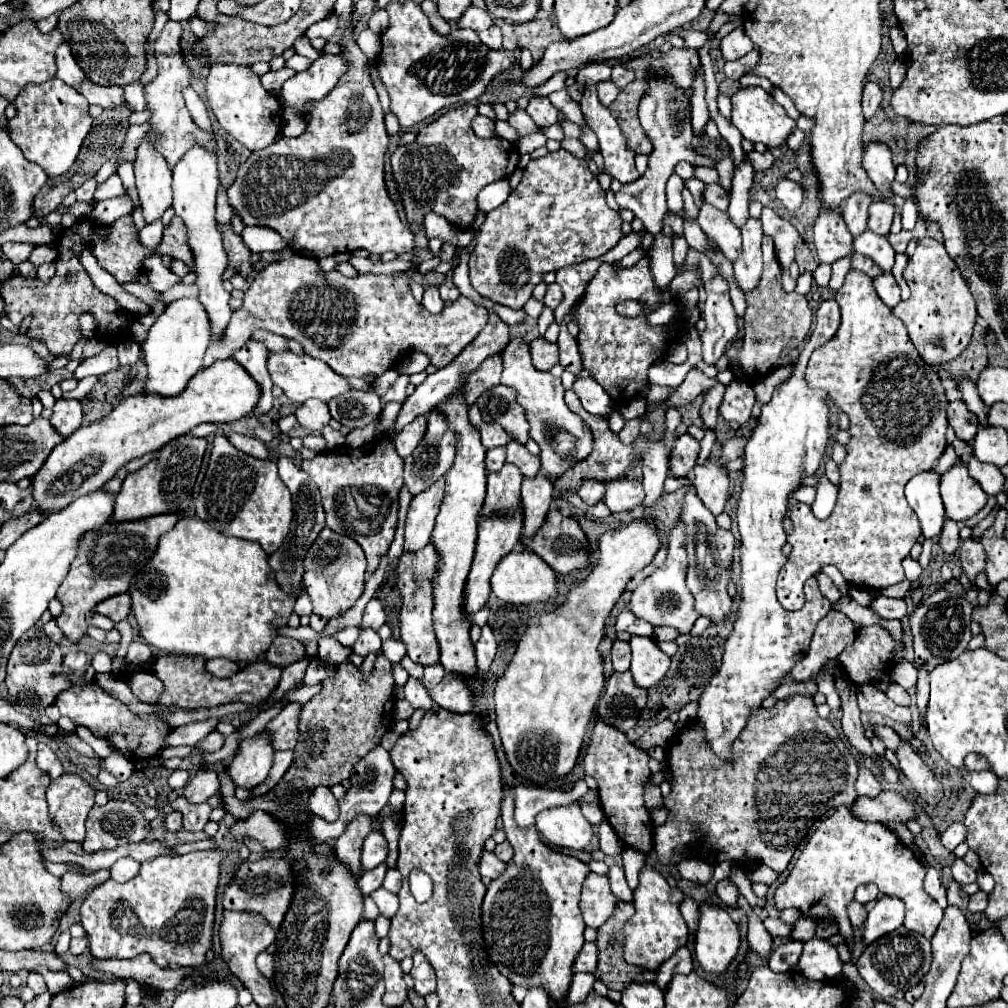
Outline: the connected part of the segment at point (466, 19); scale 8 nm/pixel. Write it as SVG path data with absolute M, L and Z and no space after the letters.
M470 5L466 9L466 13L456 21L456 27L468 27L468 29L474 29L474 31L484 31L486 27L492 25L492 19L488 15L486 9L480 9L476 5Z

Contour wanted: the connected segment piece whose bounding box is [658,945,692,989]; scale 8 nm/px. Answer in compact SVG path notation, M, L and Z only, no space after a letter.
M686 945L678 947L678 951L668 961L664 961L662 967L658 969L660 989L666 989L666 983L670 983L674 973L690 973L690 971L692 971L692 953Z

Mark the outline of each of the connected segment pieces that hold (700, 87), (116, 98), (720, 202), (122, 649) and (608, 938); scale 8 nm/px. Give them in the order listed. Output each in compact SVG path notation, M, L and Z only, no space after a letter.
M698 71L696 81L692 85L694 95L690 97L690 101L692 101L692 127L694 127L694 135L698 135L698 131L702 131L704 125L706 125L706 121L710 119L710 113L708 113L706 101L704 101L706 87L704 87L704 79L702 77L704 77L702 71Z
M86 79L84 85L80 87L80 93L88 99L90 105L100 105L102 109L114 109L124 105L122 87L100 87Z
M718 183L716 185L706 185L704 199L706 199L706 203L714 205L720 211L724 211L728 207L728 191Z
M120 621L120 623L116 625L116 629L120 631L122 639L120 639L119 648L117 649L115 655L125 658L127 655L128 647L130 643L132 643L132 627L130 627L130 623L128 623L128 621Z
M616 903L614 913L610 919L598 929L596 945L598 945L598 967L596 967L596 979L602 981L608 989L620 991L620 987L626 987L630 983L654 983L656 973L628 965L622 957L622 941L624 941L624 925L634 915L632 903Z

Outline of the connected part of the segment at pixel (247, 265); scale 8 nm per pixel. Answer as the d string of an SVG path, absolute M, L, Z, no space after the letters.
M216 223L220 235L222 235L222 245L224 245L224 251L226 251L226 257L228 257L228 267L236 267L238 269L238 275L242 277L248 277L252 275L252 261L250 261L250 249L244 245L242 237L238 233L234 233L232 225L222 225L222 223Z

